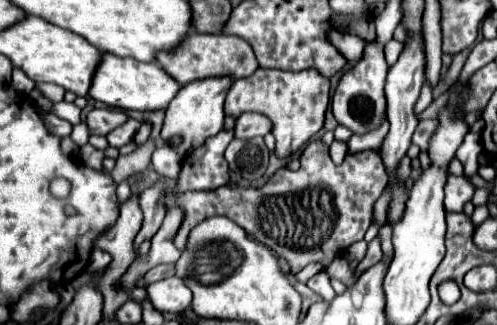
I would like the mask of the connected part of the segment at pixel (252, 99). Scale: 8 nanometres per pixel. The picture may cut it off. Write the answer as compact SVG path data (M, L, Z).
M258 68L252 76L234 80L226 96L226 114L234 116L242 112L260 112L274 124L272 134L276 138L276 156L286 158L300 150L324 124L324 112L330 104L330 82L318 70L308 68L300 72L284 72Z

